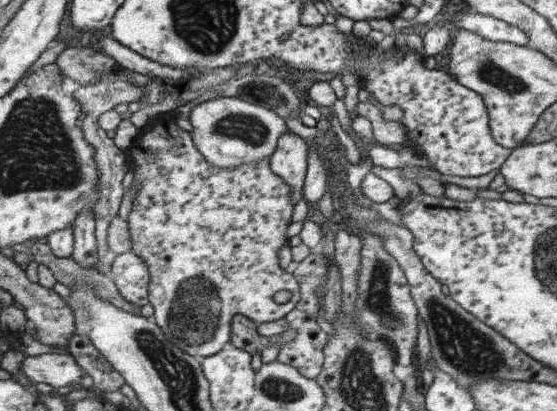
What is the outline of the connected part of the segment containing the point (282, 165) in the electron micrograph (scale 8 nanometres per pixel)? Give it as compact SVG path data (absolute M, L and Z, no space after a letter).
M287 131L277 139L277 145L268 157L269 169L289 185L289 201L293 206L302 197L301 187L306 173L307 149L301 137Z

